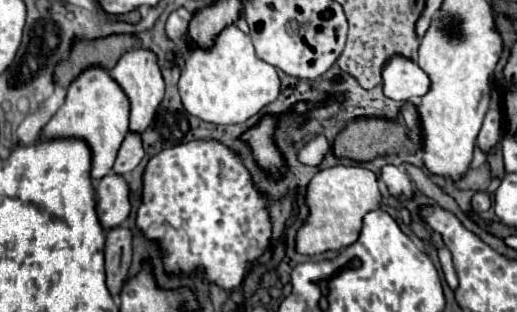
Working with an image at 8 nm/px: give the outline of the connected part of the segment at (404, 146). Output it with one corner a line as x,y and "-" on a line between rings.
403,103
395,119
385,117
357,117
347,123
347,127
337,135
333,143
333,153
337,157
351,157
355,161
371,161
379,155
389,153
417,153
421,145
419,135
419,117
413,103

